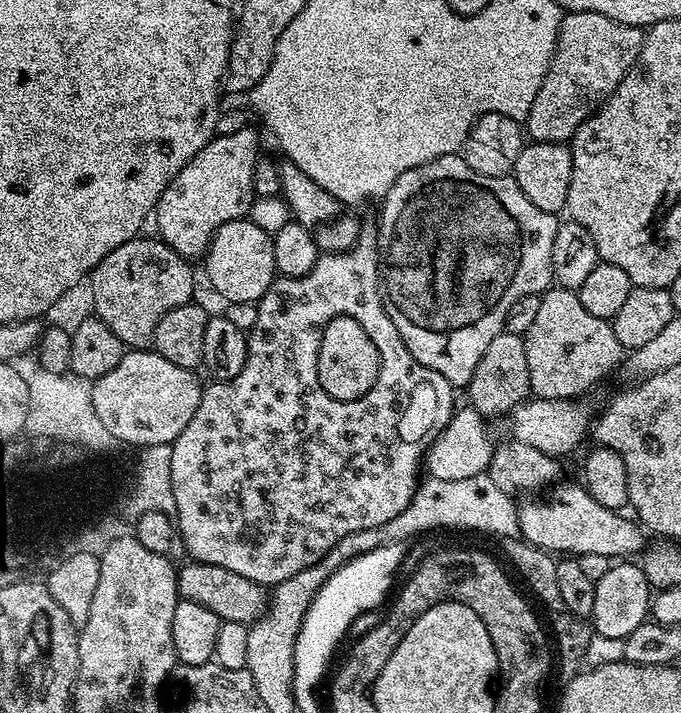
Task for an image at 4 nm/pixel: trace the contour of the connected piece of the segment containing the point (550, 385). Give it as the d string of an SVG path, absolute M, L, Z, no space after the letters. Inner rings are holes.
M552 286L540 296L538 314L523 338L530 392L541 400L583 397L583 392L590 391L622 364L622 349L611 323L589 314L571 288Z

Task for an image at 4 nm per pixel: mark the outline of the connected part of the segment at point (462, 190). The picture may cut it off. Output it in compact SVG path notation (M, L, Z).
M453 154L443 156L437 160L426 162L422 166L418 166L414 170L406 170L406 174L402 174L398 179L388 187L387 192L382 197L384 205L380 208L380 224L378 223L378 235L376 245L380 247L380 301L386 310L386 314L390 318L390 322L394 322L394 326L398 330L400 337L404 339L404 344L410 350L410 354L419 364L426 366L430 370L434 370L438 374L442 374L442 378L446 378L446 382L452 384L453 389L467 389L470 378L474 378L474 370L478 370L478 362L482 362L482 354L486 354L486 350L490 347L490 342L494 342L494 338L498 338L498 334L504 331L504 323L506 322L506 314L510 310L510 306L514 306L518 302L518 298L526 298L527 296L540 296L553 283L552 278L552 251L554 250L554 234L558 227L558 220L553 213L546 210L538 210L538 206L534 206L534 202L530 202L530 198L526 198L526 194L522 194L522 190L518 186L518 182L511 176L483 176L474 170L470 170L470 166L466 166L463 155Z

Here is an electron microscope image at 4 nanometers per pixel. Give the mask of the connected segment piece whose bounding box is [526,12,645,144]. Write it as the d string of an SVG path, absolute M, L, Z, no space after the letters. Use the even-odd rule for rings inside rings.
M564 12L560 17L556 49L548 73L528 111L527 139L538 144L562 144L571 141L578 126L582 126L582 122L589 120L593 112L608 101L610 94L614 94L624 75L631 70L632 63L636 61L642 50L644 33L645 29L614 22L614 18L606 18L606 14Z

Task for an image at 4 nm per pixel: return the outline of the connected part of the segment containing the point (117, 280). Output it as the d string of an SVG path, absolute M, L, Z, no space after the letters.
M137 238L118 246L90 273L94 314L132 350L144 350L153 343L158 322L170 310L189 303L196 280L185 257L177 254L159 238Z

